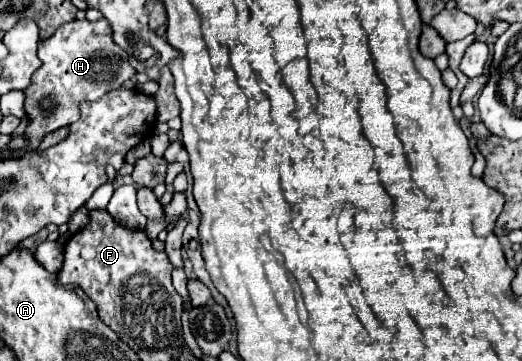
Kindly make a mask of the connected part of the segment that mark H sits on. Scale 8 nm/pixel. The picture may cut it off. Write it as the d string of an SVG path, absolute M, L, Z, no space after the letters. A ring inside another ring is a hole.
M105 18L97 22L73 20L63 24L63 28L57 28L55 36L39 42L39 58L43 66L33 74L31 86L25 90L25 112L29 118L25 134L29 136L29 146L23 148L17 158L27 150L37 150L45 134L77 122L79 104L83 100L99 100L103 94L121 88L123 82L135 76L135 68L131 68L127 52L113 42L111 24ZM45 98L53 100L53 108L49 112L41 108L41 100Z

